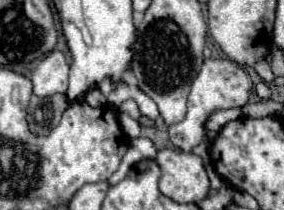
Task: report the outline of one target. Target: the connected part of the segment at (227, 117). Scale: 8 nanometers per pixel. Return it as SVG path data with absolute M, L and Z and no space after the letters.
M220 109L208 117L206 129L212 133L218 133L218 129L222 129L222 125L226 125L226 121L232 121L238 117L242 117L242 109Z

